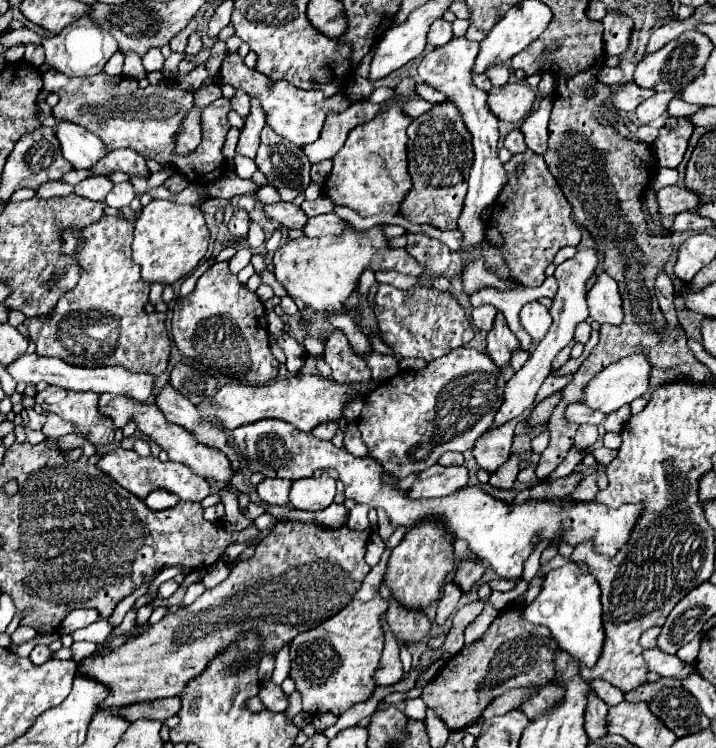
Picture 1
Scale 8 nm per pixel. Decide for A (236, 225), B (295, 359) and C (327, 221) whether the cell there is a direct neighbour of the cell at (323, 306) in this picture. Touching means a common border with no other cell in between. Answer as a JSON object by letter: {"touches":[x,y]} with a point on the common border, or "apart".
{"A":"apart","B":"apart","C":{"touches":[328,233]}}

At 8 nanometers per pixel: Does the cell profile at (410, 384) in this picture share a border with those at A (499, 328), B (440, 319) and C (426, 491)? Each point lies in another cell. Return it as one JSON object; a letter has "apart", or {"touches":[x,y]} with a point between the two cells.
{"A":{"touches":[493,361]},"B":{"touches":[447,352]},"C":{"touches":[428,467]}}

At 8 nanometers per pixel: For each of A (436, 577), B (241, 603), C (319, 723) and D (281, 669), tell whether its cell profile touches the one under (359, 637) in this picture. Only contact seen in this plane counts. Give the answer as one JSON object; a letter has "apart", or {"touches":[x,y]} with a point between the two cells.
{"A":{"touches":[386,565]},"B":{"touches":[337,612]},"C":{"touches":[326,713]},"D":{"touches":[289,660]}}

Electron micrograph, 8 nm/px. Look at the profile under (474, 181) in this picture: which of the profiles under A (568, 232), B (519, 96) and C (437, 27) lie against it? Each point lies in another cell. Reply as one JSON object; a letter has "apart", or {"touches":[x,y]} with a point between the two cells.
{"A":{"touches":[503,186]},"B":{"touches":[489,107]},"C":{"touches":[444,43]}}

